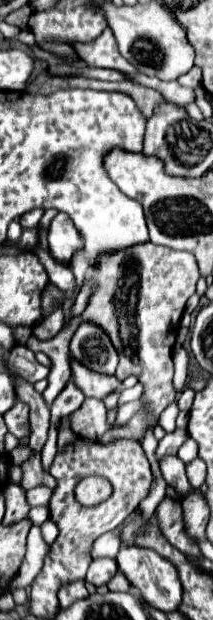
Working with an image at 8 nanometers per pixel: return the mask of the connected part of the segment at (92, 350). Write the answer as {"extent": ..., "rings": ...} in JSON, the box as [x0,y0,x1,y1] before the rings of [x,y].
{"extent":[70,323,118,373],"rings":[[[82,323],[70,341],[70,355],[74,361],[96,373],[114,373],[118,355],[104,331],[92,323]]]}

